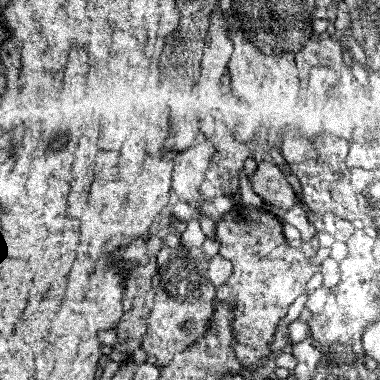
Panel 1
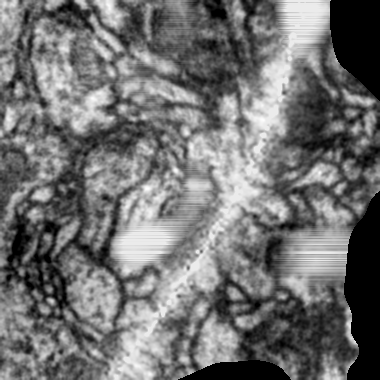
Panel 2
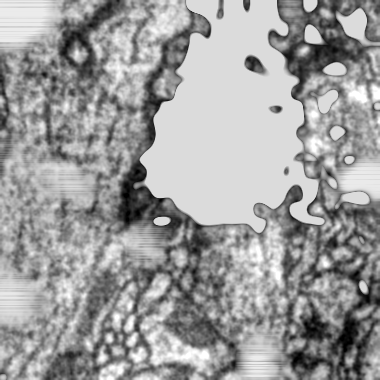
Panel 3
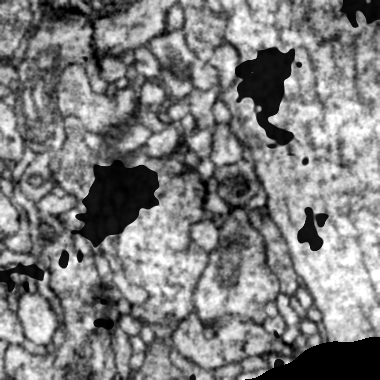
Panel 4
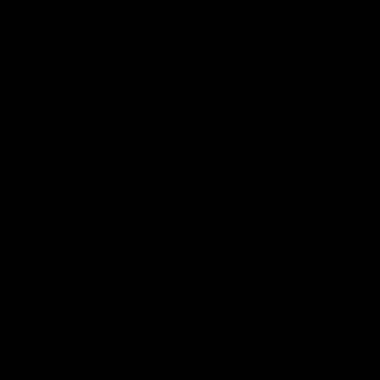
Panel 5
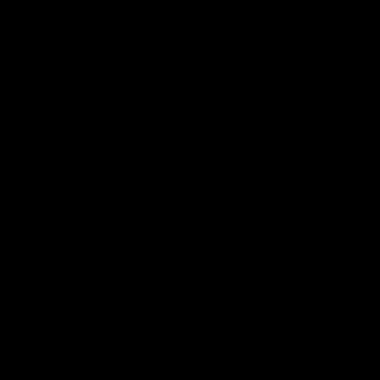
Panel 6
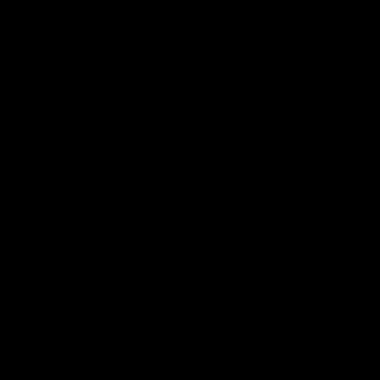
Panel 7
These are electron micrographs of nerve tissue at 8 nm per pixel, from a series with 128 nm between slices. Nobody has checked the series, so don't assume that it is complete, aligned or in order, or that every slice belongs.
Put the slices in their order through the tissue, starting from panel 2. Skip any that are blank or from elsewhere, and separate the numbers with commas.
2, 1, 4, 3

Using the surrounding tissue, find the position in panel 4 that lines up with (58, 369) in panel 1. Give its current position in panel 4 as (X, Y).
(364, 321)

